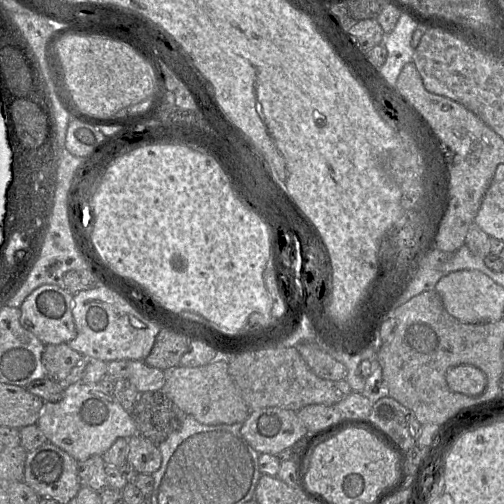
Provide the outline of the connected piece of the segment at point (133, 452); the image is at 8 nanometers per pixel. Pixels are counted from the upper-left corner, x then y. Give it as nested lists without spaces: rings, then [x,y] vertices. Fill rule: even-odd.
[[[140,434],[128,438],[129,462],[138,473],[152,474],[159,469],[162,462],[158,445]]]

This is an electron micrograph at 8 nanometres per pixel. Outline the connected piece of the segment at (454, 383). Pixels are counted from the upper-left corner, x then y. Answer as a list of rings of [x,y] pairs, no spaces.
[[[461,364],[448,369],[446,381],[452,391],[468,396],[479,396],[487,388],[486,374],[473,365]]]

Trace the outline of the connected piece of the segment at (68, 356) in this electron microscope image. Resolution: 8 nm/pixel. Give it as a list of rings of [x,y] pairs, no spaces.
[[[67,343],[46,345],[42,353],[42,363],[46,371],[45,378],[64,383],[81,357],[82,355],[69,347]]]

